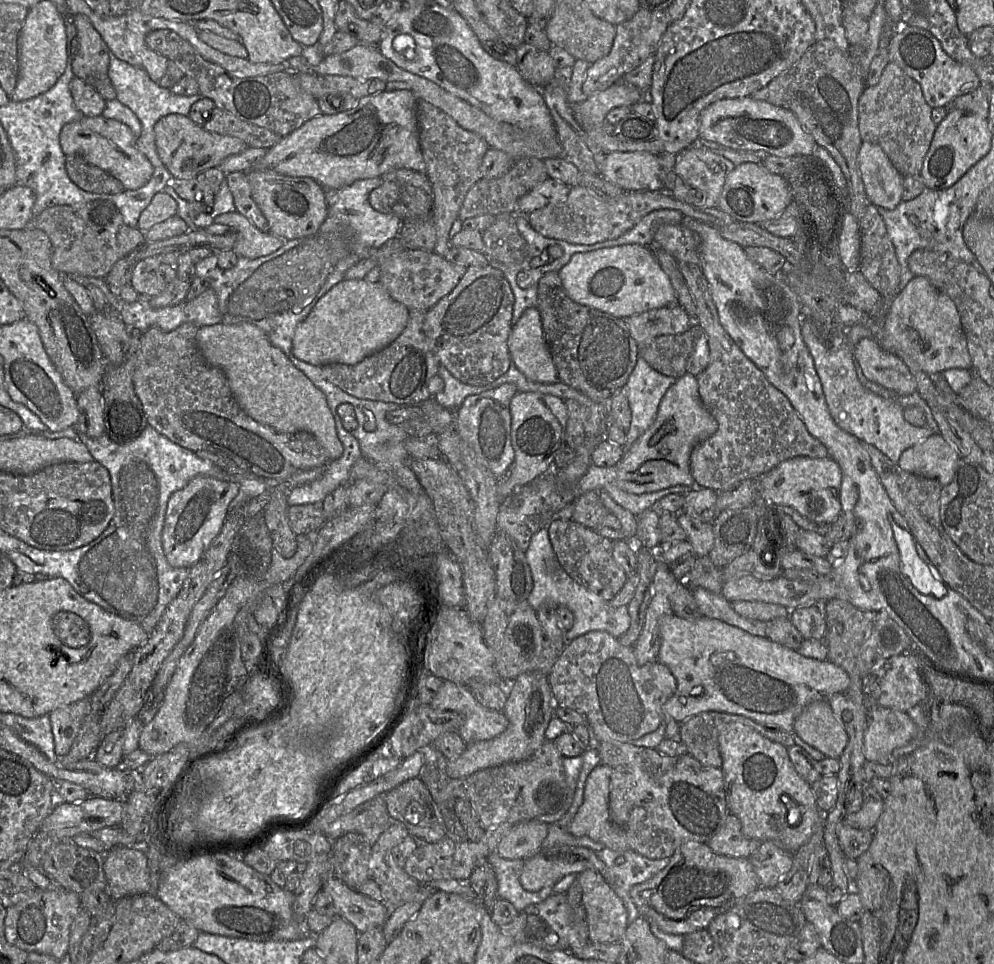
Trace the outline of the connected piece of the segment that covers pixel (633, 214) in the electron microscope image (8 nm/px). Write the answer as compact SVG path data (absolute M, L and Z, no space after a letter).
M581 185L570 187L565 199L527 214L527 220L536 232L546 238L560 239L572 244L590 245L619 238L650 212L664 209L678 211L685 218L699 220L714 228L738 221L717 207L698 208L691 206L673 198L667 192L632 191L623 192L610 199L603 199Z

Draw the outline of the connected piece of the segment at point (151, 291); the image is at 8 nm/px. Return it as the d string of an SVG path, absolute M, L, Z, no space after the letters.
M160 255L143 259L134 267L131 284L140 296L153 297L162 293L166 287L160 271Z

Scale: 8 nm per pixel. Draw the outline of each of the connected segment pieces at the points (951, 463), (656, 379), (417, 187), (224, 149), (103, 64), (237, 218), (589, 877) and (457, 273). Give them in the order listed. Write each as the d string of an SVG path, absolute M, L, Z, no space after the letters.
M932 434L904 450L897 464L906 472L935 479L943 487L952 481L959 458L958 452L940 434Z
M642 357L636 361L624 389L632 411L631 424L626 433L624 453L655 421L661 399L676 378L653 369Z
M402 168L381 178L381 186L368 197L374 210L393 214L402 221L424 220L432 215L433 193L426 173Z
M169 114L160 118L154 126L154 132L158 156L173 180L195 178L208 169L218 167L227 157L248 147L241 139L209 132L182 114Z
M86 15L71 16L76 28L79 50L73 58L72 71L92 87L112 84L108 75L109 48Z
M237 211L216 216L214 223L227 225L234 230L237 239L232 250L238 257L256 259L267 256L288 241L271 233L263 233Z
M596 870L578 875L582 888L588 935L592 942L621 942L628 927L628 913L623 901Z
M403 250L388 258L380 266L379 283L397 302L409 311L427 312L448 295L466 273L467 267L452 263L444 257L424 250Z

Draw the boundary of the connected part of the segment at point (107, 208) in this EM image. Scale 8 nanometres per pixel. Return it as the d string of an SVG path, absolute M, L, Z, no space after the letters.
M93 200L71 206L55 205L33 219L34 228L44 231L49 237L52 266L62 275L106 278L118 260L146 242L146 232L127 226L121 212L110 200Z

